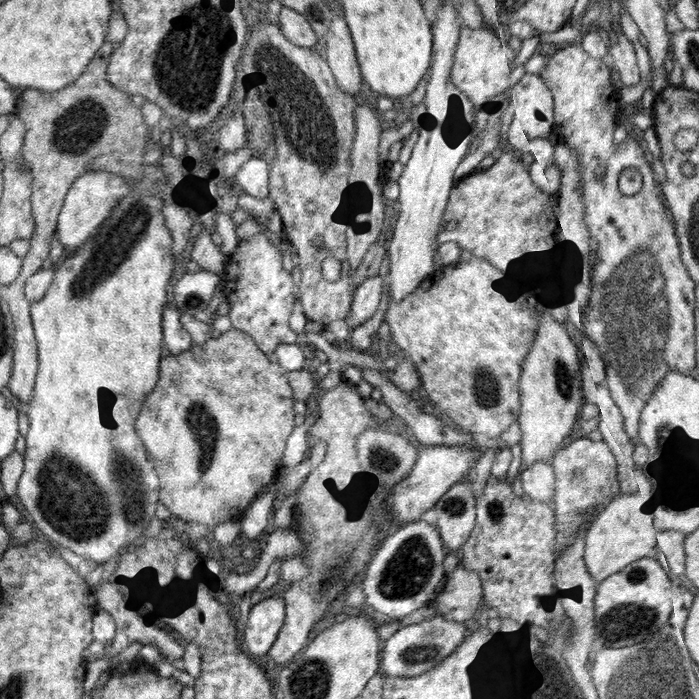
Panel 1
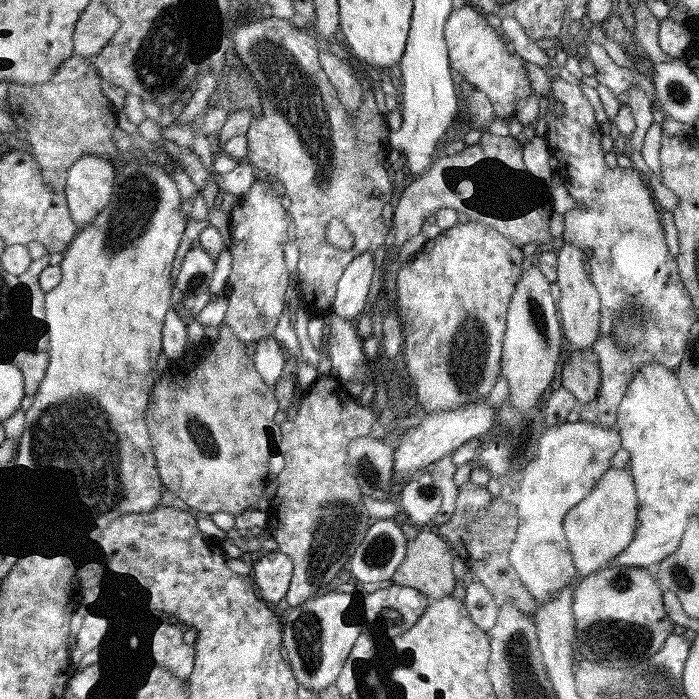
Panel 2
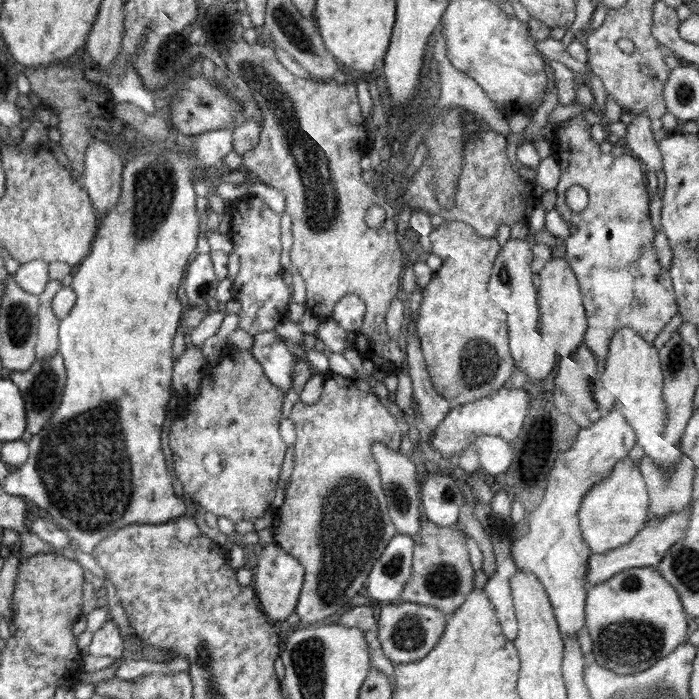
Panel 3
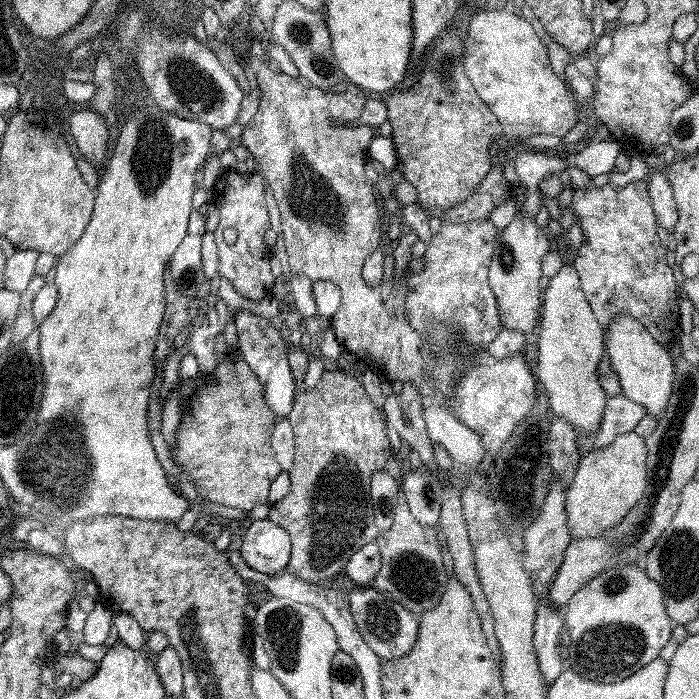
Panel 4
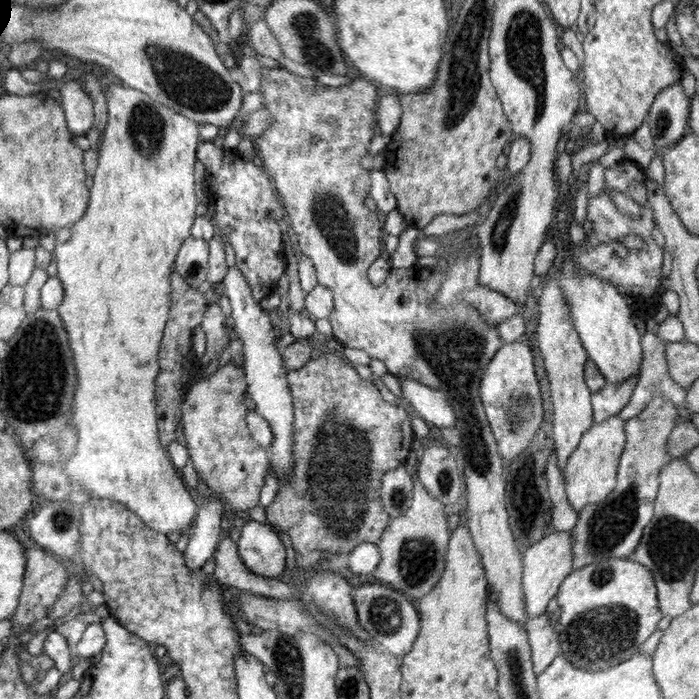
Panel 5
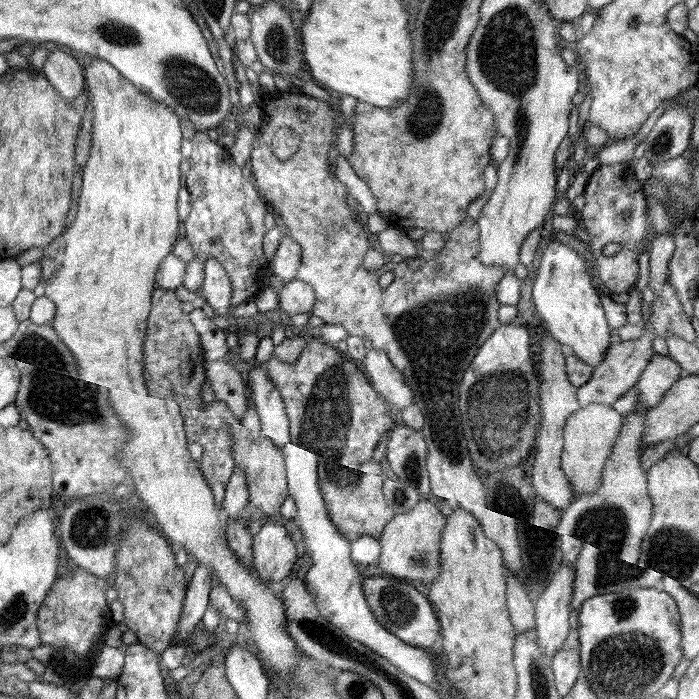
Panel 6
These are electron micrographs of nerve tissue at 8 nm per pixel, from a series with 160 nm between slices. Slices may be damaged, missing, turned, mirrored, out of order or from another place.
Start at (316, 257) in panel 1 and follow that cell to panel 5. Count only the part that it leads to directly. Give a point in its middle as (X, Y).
(441, 347)

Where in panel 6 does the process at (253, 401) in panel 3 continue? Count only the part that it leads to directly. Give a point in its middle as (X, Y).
(265, 466)

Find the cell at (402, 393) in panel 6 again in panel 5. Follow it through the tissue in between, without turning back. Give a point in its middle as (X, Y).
(432, 405)

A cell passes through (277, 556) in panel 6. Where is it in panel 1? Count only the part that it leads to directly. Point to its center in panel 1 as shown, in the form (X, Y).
(265, 620)

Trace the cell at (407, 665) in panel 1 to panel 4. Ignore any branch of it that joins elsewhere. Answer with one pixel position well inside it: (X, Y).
(385, 627)

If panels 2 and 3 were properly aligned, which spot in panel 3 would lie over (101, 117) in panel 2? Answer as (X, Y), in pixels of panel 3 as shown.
(119, 123)

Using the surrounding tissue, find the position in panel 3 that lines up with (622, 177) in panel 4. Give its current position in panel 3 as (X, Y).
(613, 154)

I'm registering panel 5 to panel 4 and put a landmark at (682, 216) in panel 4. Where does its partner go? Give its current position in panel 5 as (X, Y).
(673, 198)

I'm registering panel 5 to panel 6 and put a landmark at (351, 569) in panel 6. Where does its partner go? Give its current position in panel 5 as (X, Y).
(338, 566)

